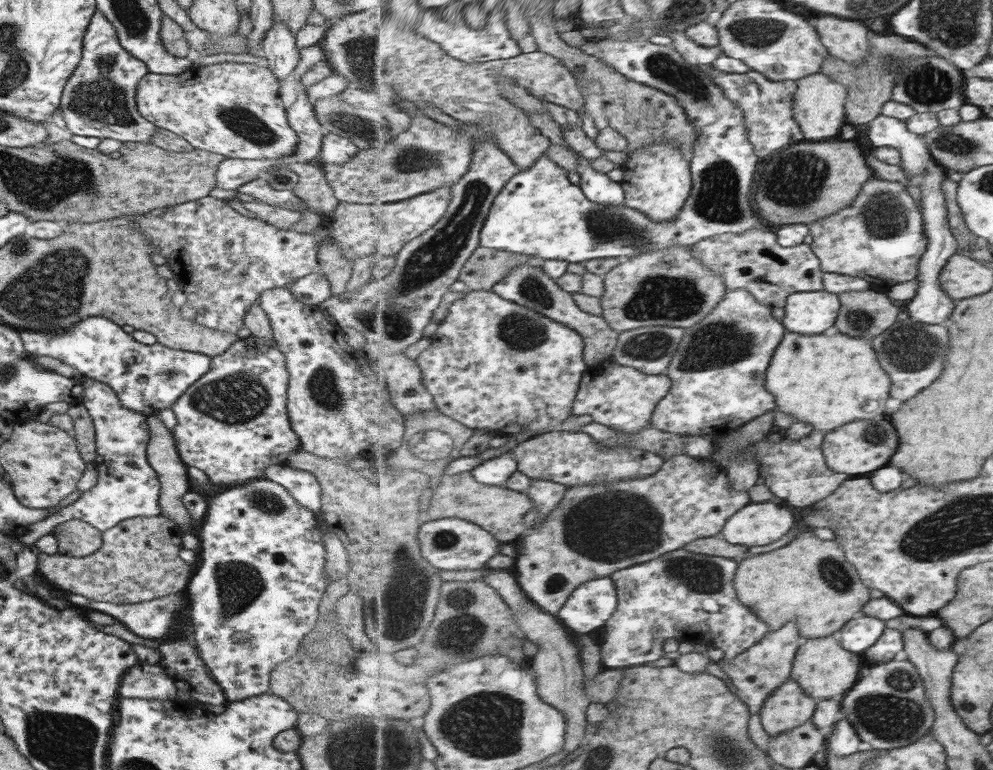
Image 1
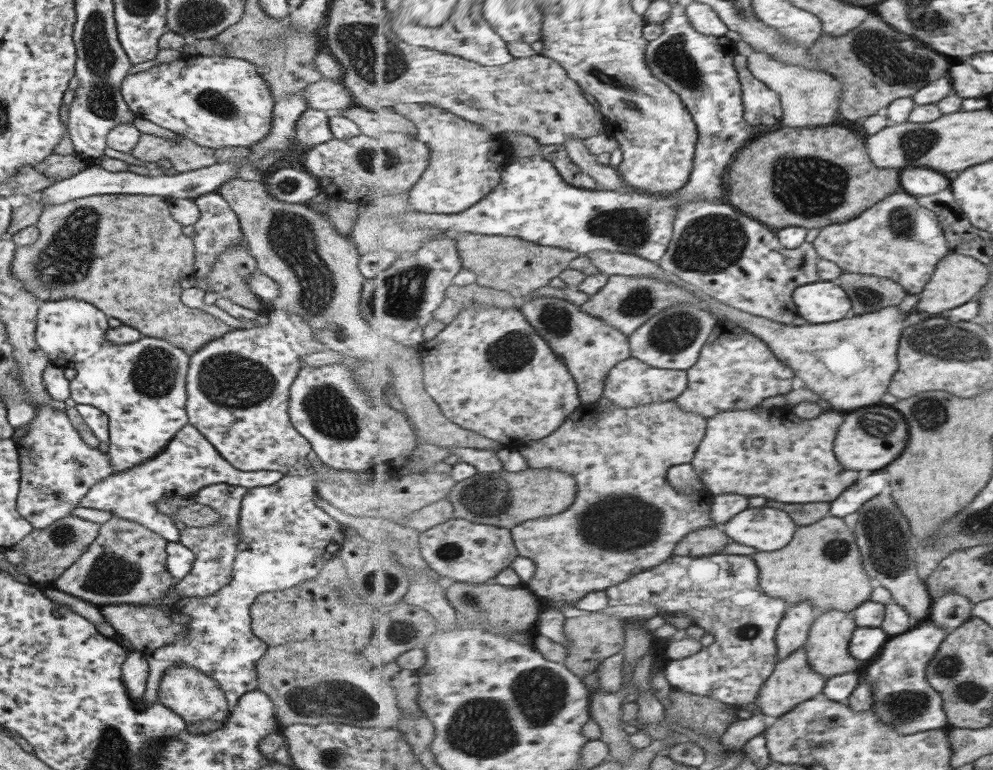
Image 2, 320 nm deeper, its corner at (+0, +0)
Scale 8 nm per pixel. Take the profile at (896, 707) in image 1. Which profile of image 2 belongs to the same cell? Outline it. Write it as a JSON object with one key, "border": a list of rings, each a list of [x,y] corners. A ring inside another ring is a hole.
{"border":[[[931,618],[909,632],[887,642],[875,662],[869,664],[862,681],[874,688],[874,706],[882,721],[894,724],[900,733],[915,734],[951,726],[944,709],[942,694],[927,681],[927,668],[952,630],[937,626]]]}

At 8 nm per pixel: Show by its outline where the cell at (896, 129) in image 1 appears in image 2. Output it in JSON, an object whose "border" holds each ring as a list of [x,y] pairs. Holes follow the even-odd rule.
{"border":[[[911,168],[901,171],[902,190],[915,196],[931,196],[951,188],[952,180],[944,173],[929,168]]]}

